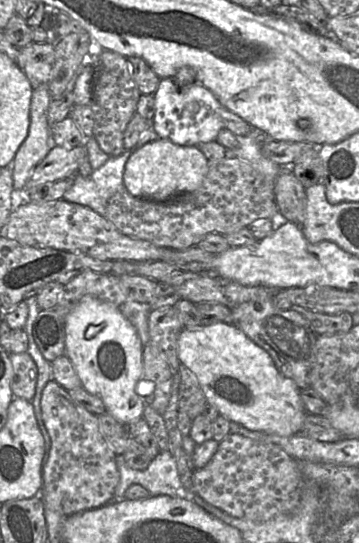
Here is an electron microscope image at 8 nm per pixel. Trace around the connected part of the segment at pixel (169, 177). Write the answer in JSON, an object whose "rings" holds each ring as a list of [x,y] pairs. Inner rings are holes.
{"rings":[[[159,138],[132,152],[126,162],[123,179],[131,195],[163,202],[199,189],[207,171],[208,161],[197,146],[181,146]]]}

